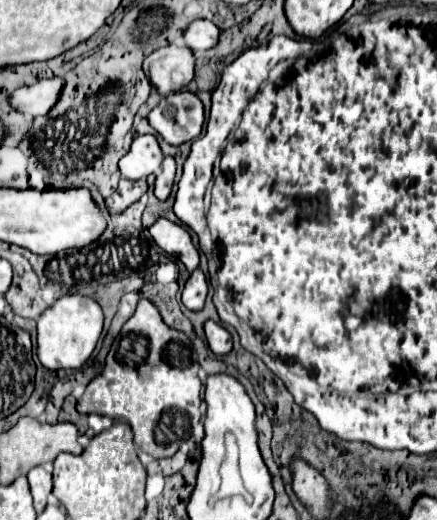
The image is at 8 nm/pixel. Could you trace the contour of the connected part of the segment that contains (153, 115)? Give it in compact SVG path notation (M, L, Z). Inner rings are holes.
M188 90L168 94L150 112L150 124L172 146L194 140L204 122L202 100Z

